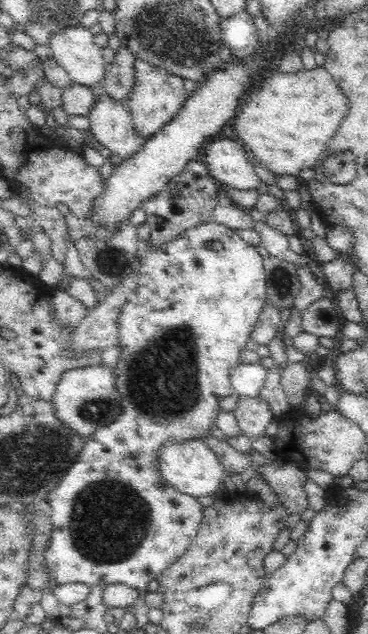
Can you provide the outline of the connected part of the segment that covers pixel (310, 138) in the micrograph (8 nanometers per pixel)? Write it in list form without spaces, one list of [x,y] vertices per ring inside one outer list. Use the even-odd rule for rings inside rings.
[[[324,67],[293,74],[274,70],[247,96],[235,118],[234,128],[243,146],[275,176],[297,176],[324,156],[348,113],[349,99]]]

